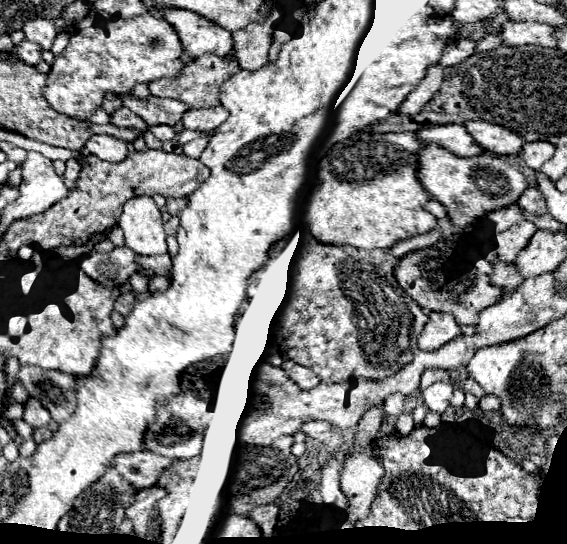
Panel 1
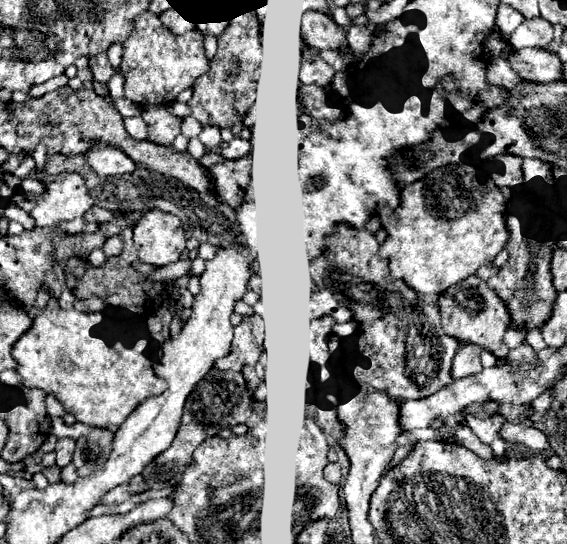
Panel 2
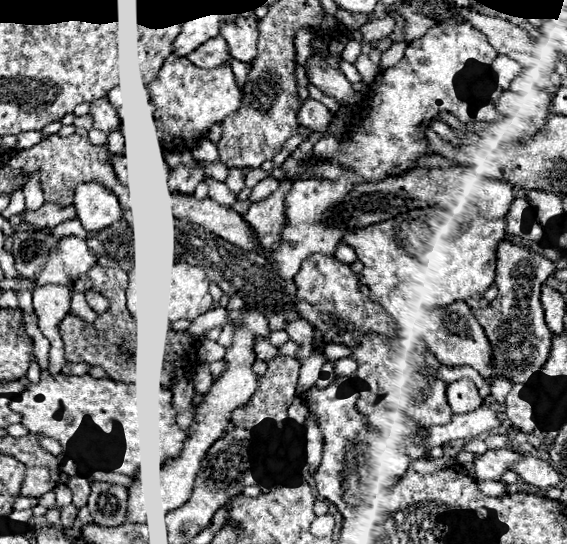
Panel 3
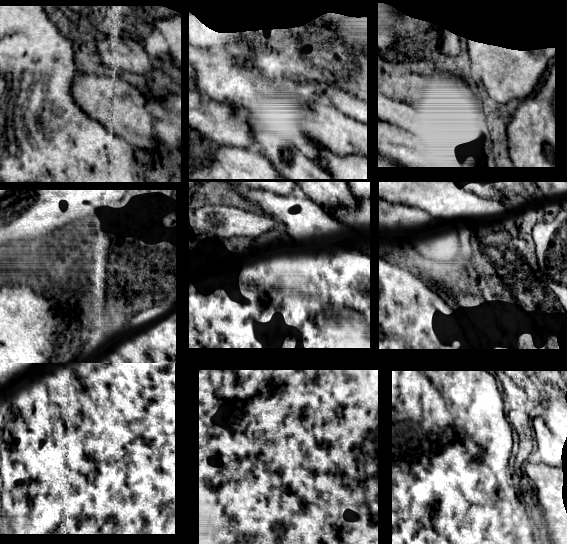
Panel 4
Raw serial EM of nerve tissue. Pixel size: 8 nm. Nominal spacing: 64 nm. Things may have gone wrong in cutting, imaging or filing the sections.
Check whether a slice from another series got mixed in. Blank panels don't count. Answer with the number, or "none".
4

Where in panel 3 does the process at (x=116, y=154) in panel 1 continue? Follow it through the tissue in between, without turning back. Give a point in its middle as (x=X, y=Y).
(x=97, y=208)

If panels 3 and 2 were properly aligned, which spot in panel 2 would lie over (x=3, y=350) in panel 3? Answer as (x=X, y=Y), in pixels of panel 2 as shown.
(x=11, y=283)

